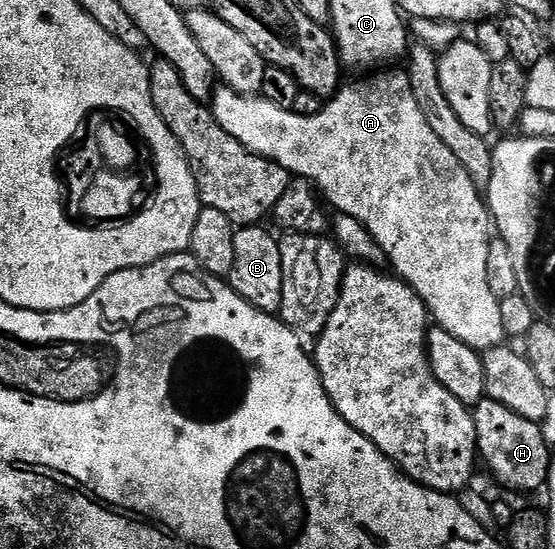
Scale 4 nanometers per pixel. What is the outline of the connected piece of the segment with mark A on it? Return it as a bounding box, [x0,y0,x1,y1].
[210,69,506,353]

